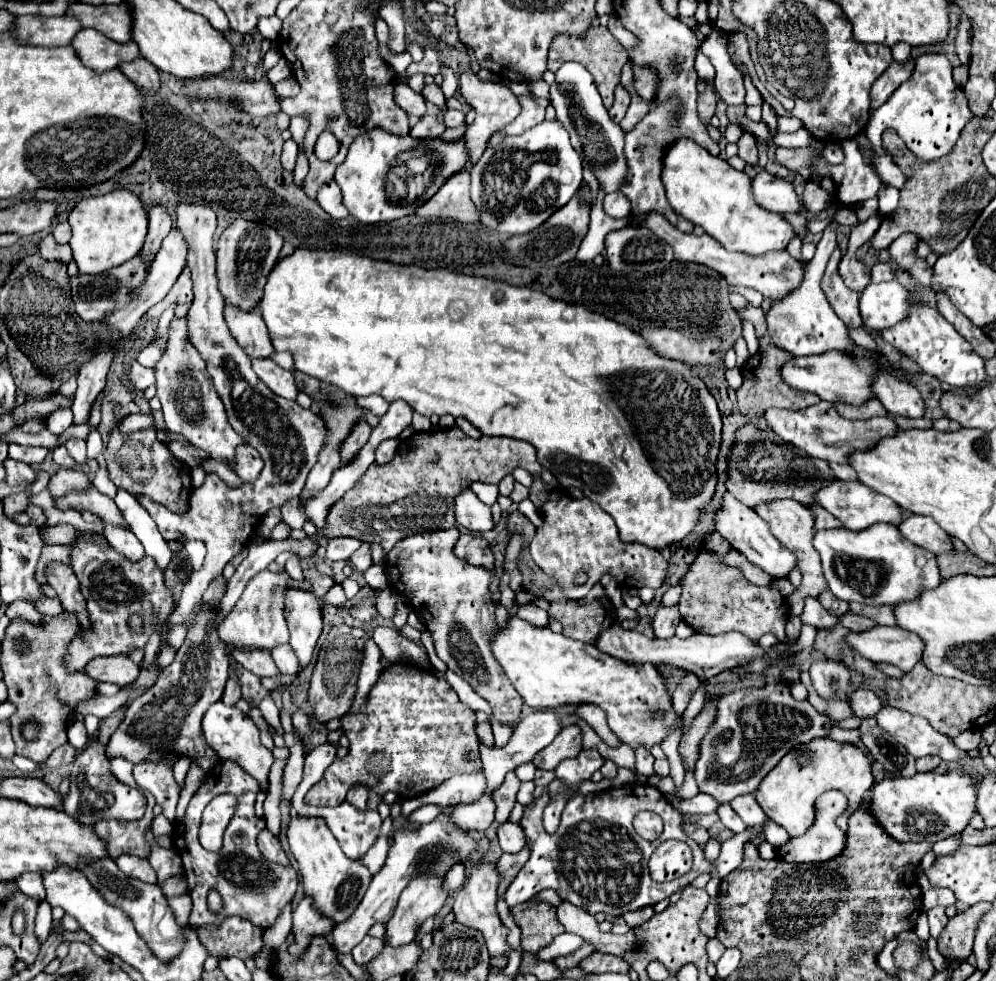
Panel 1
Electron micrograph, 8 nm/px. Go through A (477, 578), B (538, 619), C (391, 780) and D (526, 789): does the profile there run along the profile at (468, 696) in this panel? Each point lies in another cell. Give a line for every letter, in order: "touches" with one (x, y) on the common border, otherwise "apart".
A: touches (472, 689)
B: apart
C: touches (458, 695)
D: apart

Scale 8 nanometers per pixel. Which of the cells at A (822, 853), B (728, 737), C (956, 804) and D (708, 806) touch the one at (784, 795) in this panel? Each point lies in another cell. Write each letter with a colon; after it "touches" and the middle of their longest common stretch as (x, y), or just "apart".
A: touches (835, 819)
B: touches (784, 755)
C: touches (870, 790)
D: apart

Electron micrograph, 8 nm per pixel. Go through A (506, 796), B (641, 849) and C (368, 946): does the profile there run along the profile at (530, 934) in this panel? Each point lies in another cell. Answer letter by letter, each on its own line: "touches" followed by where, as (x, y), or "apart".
A: apart
B: touches (520, 903)
C: apart

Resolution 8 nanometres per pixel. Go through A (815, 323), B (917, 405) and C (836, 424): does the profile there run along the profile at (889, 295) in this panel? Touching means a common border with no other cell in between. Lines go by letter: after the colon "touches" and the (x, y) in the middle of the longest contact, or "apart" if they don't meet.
A: apart
B: apart
C: apart

